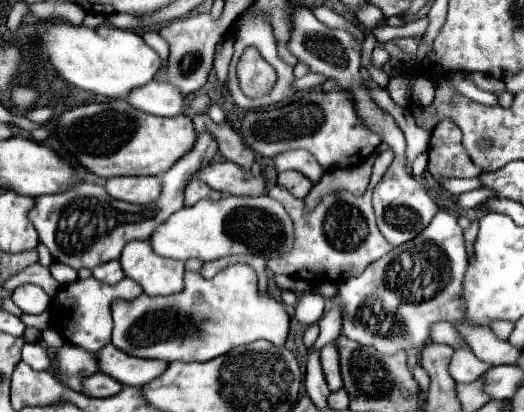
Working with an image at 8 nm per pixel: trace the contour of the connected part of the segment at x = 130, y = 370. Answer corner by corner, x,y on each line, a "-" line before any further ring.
107,344
103,352
97,352
97,360
99,360
99,372
115,378
123,386
137,386
137,388
157,378
167,368
167,364
161,360
143,360
127,356
125,352
119,352
113,344

